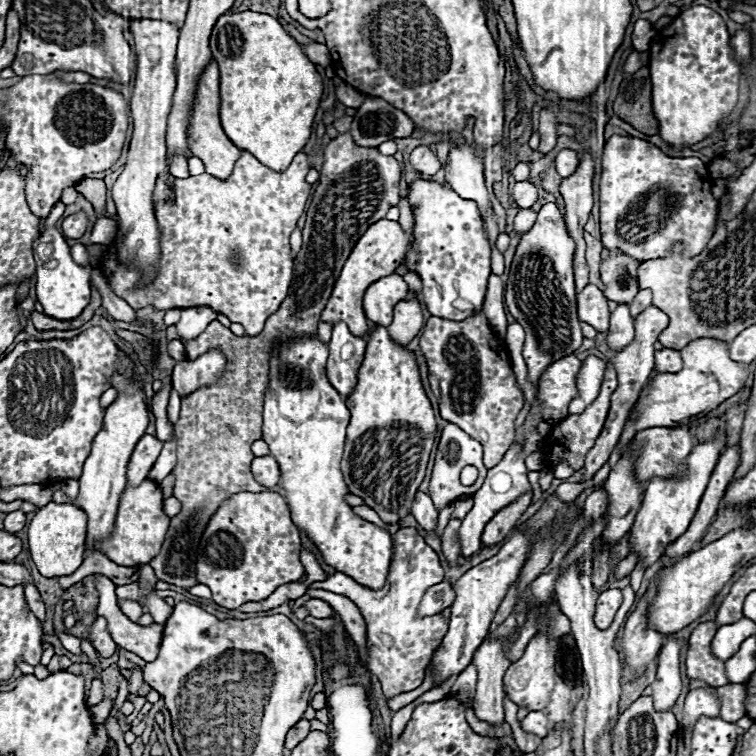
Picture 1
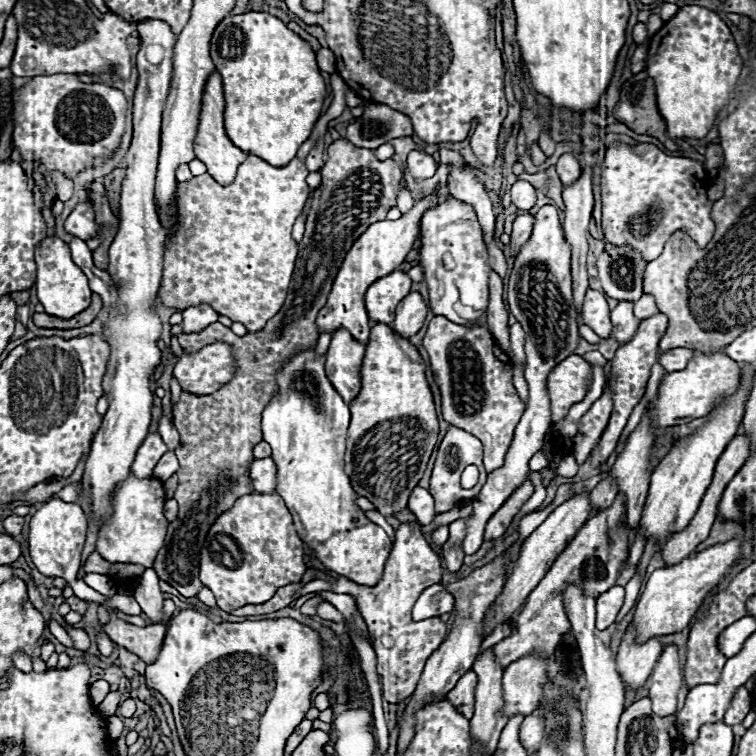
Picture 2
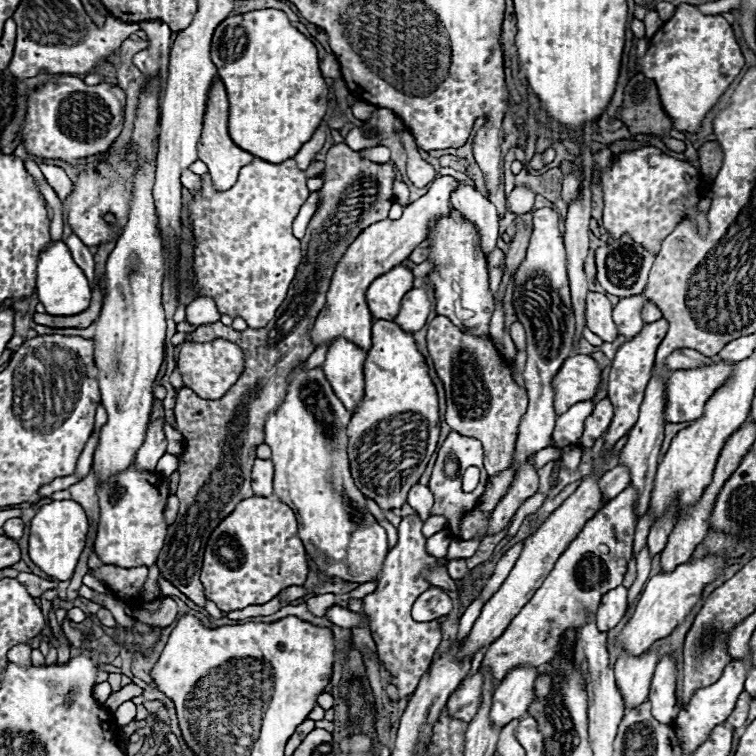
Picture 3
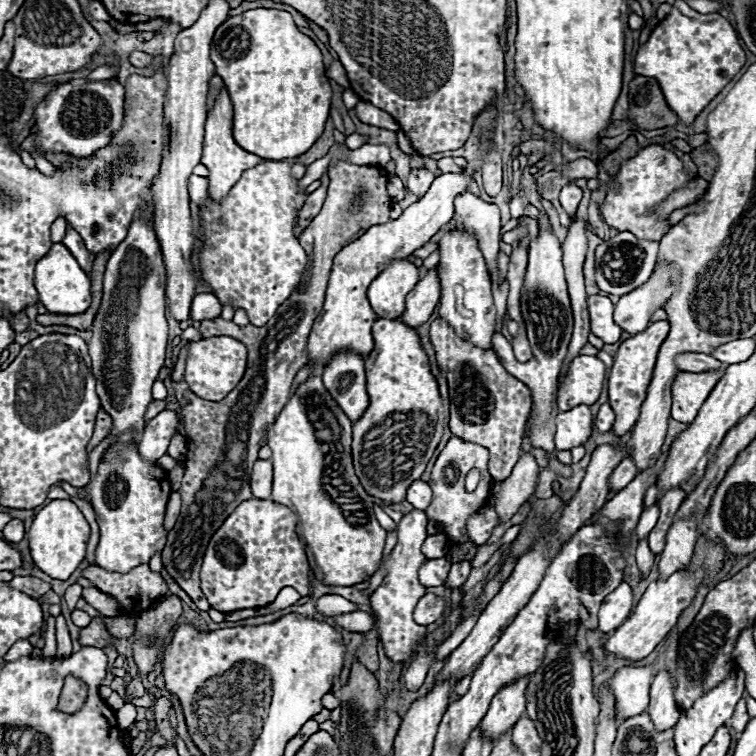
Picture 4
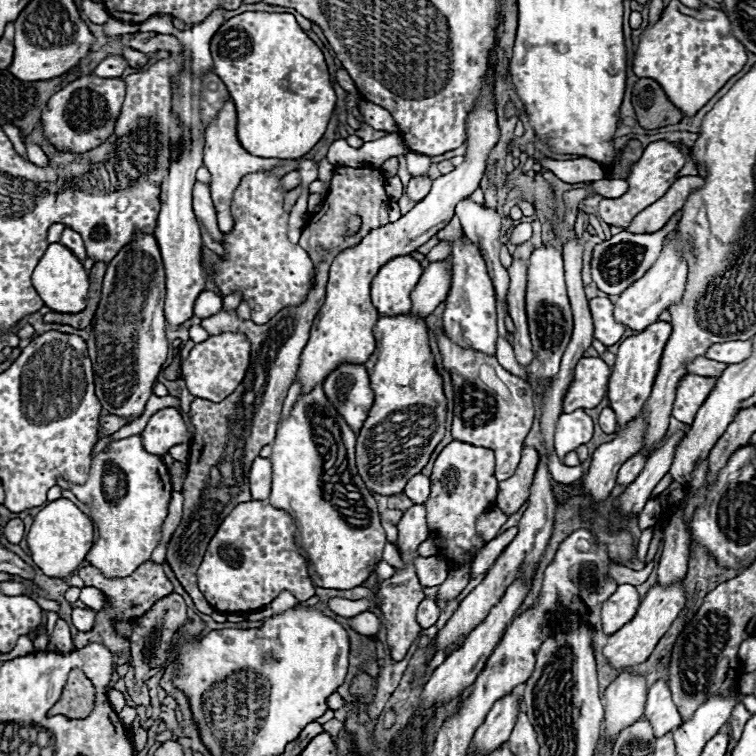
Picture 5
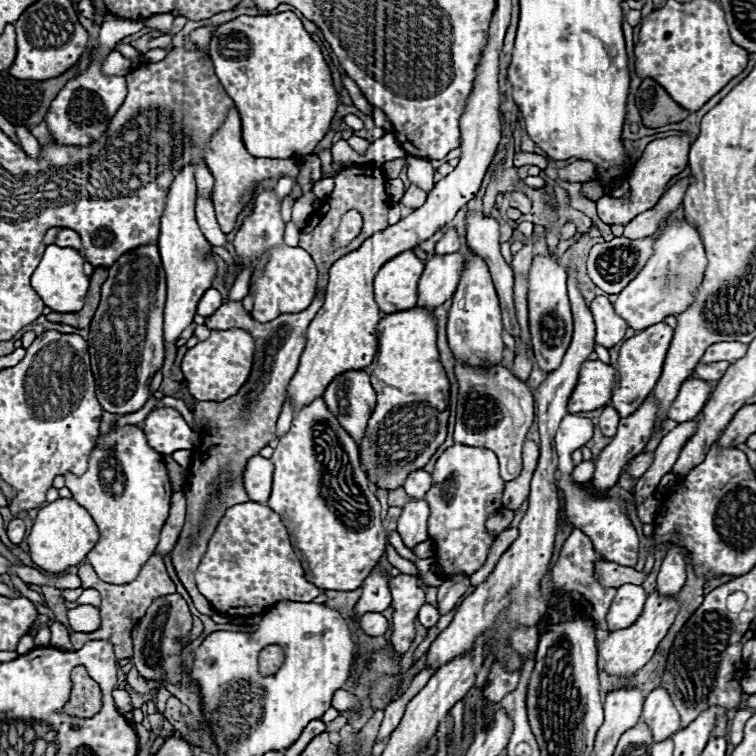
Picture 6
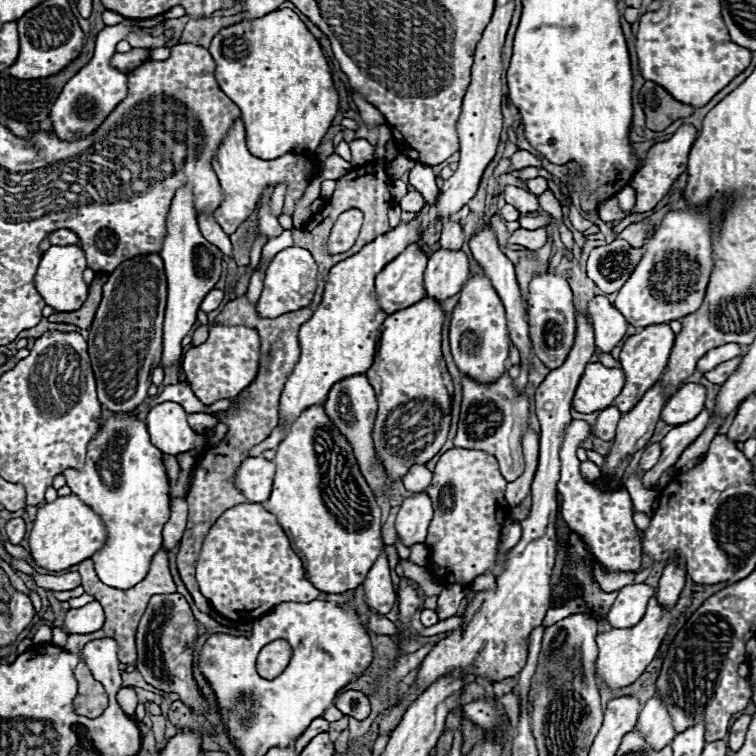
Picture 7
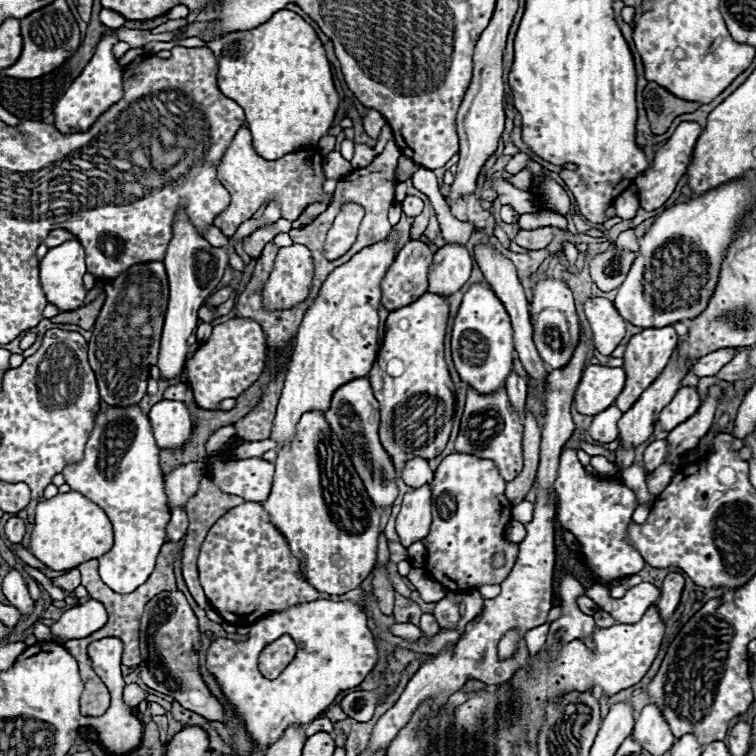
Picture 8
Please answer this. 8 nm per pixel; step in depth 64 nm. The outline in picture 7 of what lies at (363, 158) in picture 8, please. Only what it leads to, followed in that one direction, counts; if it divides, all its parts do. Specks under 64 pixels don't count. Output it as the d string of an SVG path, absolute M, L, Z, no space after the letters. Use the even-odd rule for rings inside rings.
M356 138L350 142L350 148L352 148L352 164L358 166L358 164L366 164L372 154L374 154L374 146L368 144L364 138Z

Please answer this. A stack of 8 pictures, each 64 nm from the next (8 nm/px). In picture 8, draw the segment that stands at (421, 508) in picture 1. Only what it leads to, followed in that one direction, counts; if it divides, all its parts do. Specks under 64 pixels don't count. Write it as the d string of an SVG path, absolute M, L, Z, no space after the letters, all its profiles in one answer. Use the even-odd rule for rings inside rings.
M410 460L406 462L406 468L402 472L402 480L410 486L410 488L420 488L424 484L430 484L430 480L434 478L434 472L428 468L426 460Z

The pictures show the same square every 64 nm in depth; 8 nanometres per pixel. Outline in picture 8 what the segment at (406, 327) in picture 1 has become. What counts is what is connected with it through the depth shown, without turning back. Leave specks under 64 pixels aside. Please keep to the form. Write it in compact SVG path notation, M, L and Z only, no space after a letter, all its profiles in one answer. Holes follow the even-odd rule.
M448 244L434 254L430 274L428 274L428 292L440 296L452 296L458 292L470 278L472 256L464 246Z

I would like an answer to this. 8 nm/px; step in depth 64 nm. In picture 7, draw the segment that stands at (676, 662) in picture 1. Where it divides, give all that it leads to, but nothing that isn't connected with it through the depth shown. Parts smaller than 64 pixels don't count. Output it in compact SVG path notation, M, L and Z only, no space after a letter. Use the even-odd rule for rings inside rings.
M660 696L650 698L640 712L636 728L646 736L650 748L664 748L676 736L672 716L666 708L666 702Z

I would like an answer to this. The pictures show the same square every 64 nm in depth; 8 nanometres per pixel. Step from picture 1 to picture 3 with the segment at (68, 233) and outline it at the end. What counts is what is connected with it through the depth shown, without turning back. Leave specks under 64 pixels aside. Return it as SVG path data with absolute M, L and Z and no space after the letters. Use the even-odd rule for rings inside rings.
M124 152L122 156L118 154L106 154L104 160L98 162L96 174L81 174L77 183L74 184L71 194L66 198L69 202L70 216L68 216L68 226L72 232L84 240L86 246L98 246L112 236L120 236L122 224L126 224L126 212L128 212L128 198L130 198L130 188L132 188L132 176L134 168L128 164ZM112 212L116 216L116 226L110 226L104 222L104 214Z

